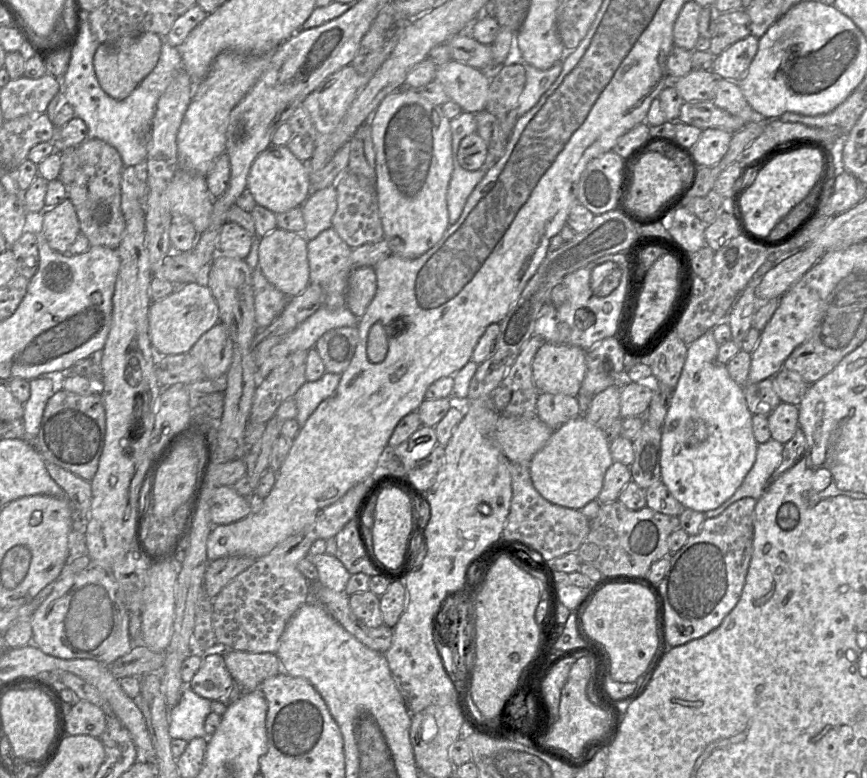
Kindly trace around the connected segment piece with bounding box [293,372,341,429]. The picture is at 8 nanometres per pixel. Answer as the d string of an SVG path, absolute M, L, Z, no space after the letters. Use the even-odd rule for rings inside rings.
M326 372L315 382L306 381L294 395L297 405L296 420L300 429L313 414L321 402L331 397L337 389L341 375Z

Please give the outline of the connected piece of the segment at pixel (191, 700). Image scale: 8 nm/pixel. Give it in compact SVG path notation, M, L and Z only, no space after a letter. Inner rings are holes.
M185 687L179 703L169 712L170 737L187 742L197 737L207 737L204 722L211 712L210 700Z

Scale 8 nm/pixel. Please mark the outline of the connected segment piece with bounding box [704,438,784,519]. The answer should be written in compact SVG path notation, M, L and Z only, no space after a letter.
M774 439L758 444L754 465L746 475L737 491L716 509L704 513L705 518L714 518L722 514L729 506L743 498L760 499L770 484L774 471L782 462L784 445Z

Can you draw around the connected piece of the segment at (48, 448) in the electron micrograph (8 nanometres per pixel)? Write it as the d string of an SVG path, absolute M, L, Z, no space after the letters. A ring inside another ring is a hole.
M59 389L49 398L39 432L30 442L44 461L51 461L82 479L91 481L97 471L104 447L105 431L105 409L99 391L80 395Z

